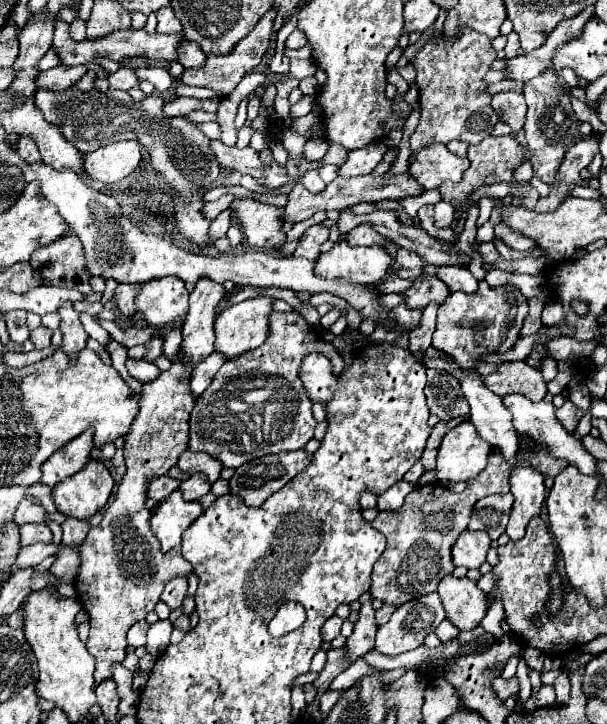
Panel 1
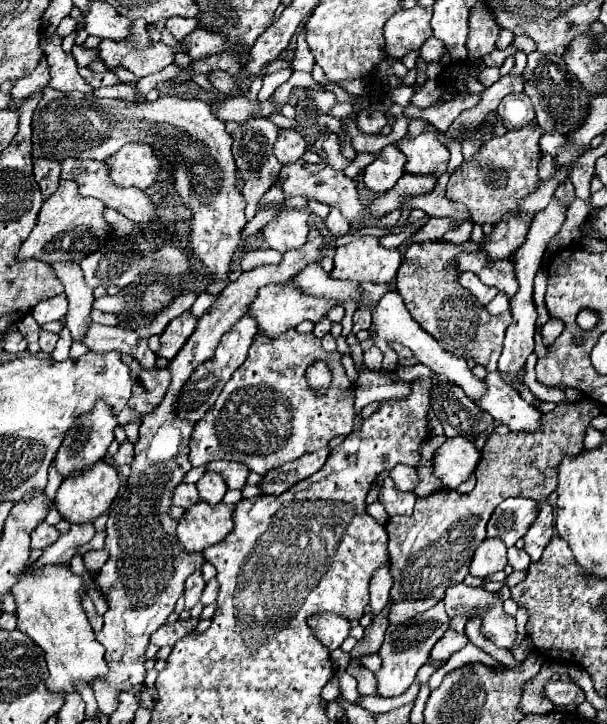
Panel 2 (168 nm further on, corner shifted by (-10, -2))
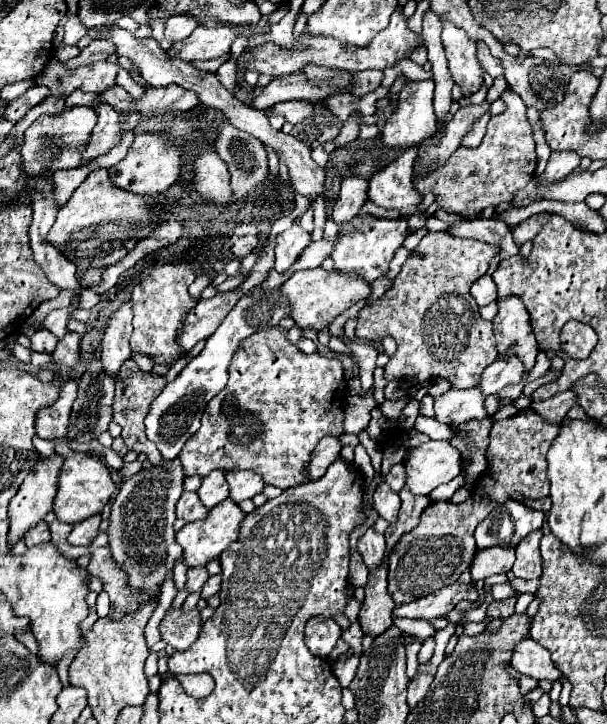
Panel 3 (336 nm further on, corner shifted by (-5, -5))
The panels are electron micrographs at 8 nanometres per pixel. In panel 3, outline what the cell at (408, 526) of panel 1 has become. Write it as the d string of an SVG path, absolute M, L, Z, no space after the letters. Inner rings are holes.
M522 409L508 419L494 421L490 433L488 473L476 483L472 497L460 505L450 501L438 501L426 507L420 523L410 533L402 535L394 551L390 553L388 569L388 591L396 605L410 603L432 591L438 591L454 581L466 571L476 551L474 529L476 525L500 503L508 501L512 493L522 493L524 497L542 499L548 497L546 479L546 451L558 435L558 425L550 425L532 409Z

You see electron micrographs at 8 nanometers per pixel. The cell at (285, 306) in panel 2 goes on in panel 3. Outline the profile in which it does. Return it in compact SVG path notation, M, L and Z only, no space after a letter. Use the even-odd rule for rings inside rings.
M322 267L296 271L284 285L282 293L292 305L292 319L298 327L314 327L316 331L326 329L340 313L350 309L360 299L366 299L372 289L370 283L362 283L358 275L342 275L342 271L324 271Z

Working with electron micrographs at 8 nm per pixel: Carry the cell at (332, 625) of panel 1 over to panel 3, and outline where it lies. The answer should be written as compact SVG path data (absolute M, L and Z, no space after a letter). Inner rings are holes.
M312 617L306 623L306 647L310 653L318 657L328 657L330 651L334 649L336 641L340 639L342 629L334 619L324 619L324 617Z

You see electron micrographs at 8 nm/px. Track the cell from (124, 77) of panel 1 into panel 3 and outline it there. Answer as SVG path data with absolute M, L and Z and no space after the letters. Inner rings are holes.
M102 103L98 107L98 123L90 135L90 143L82 149L82 163L80 167L90 165L100 155L106 155L112 147L120 145L122 141L122 127L118 125L118 113Z

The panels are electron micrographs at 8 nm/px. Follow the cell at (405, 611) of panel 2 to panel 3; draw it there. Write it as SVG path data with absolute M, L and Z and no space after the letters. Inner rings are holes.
M452 583L450 587L442 587L426 597L420 597L412 603L398 605L394 609L394 615L398 617L410 617L410 619L436 619L448 611L452 611L460 601L478 601L478 591L474 583Z

